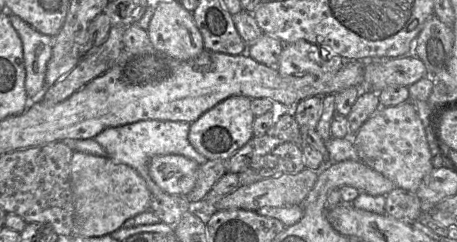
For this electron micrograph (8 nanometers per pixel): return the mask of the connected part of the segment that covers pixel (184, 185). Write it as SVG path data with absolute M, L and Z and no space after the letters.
M182 155L154 156L149 164L152 180L167 194L186 196L194 188L200 165Z

